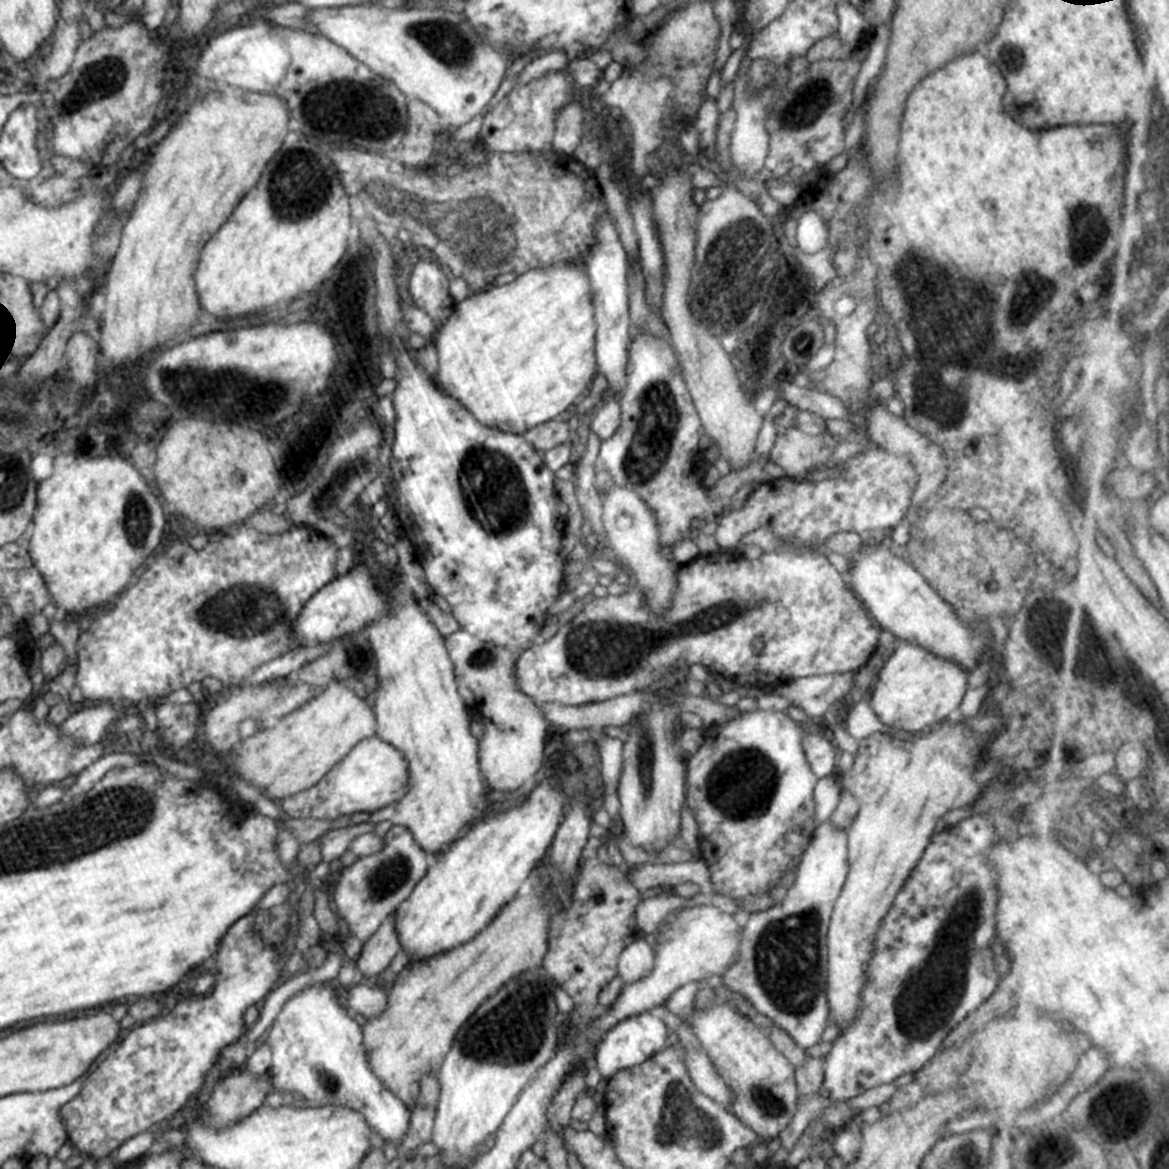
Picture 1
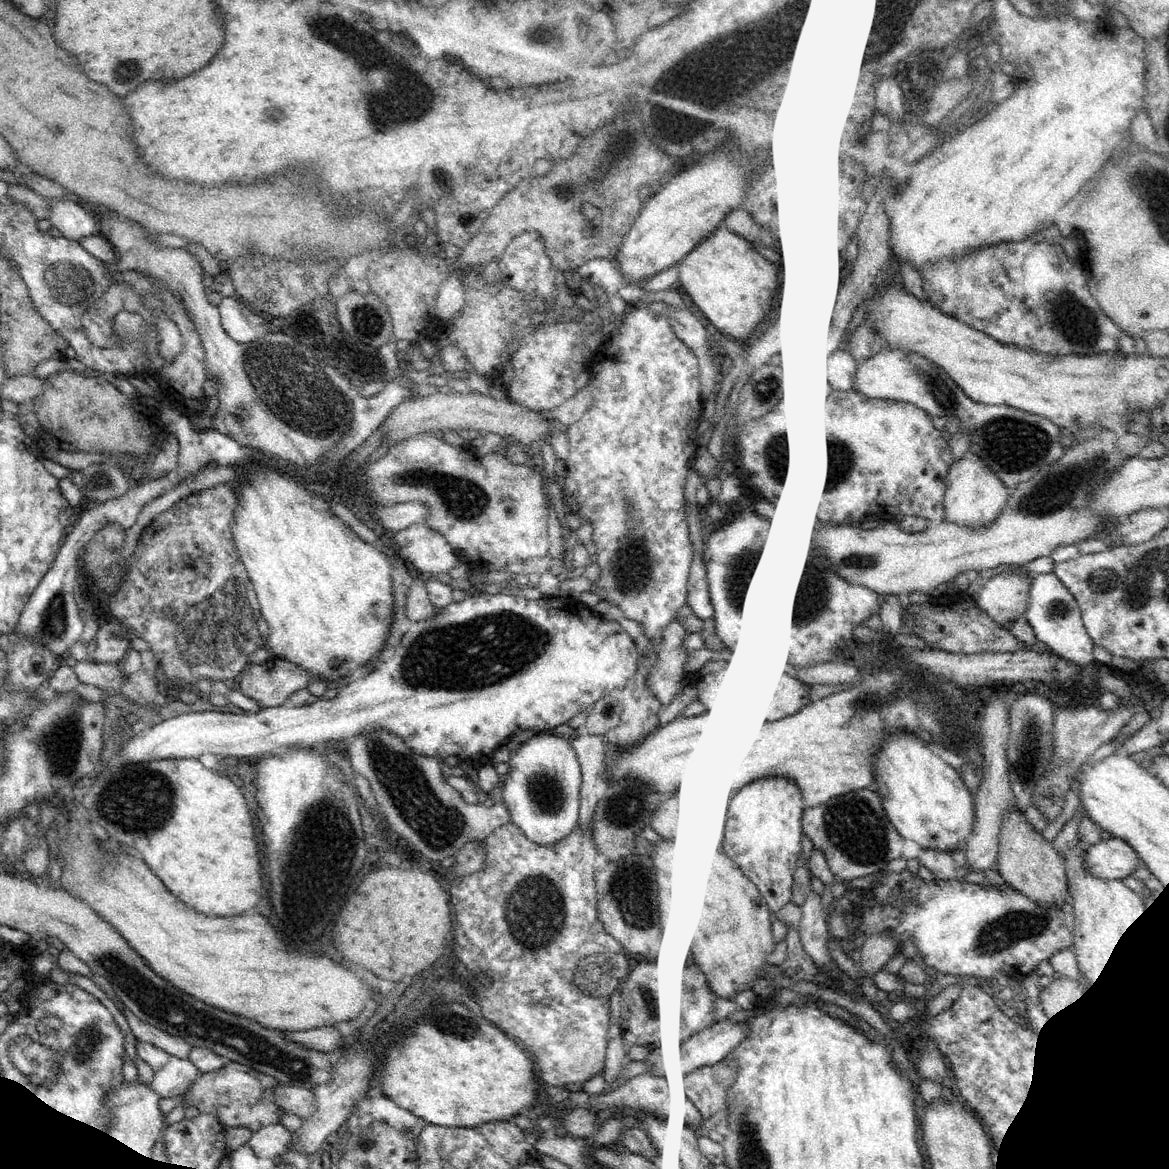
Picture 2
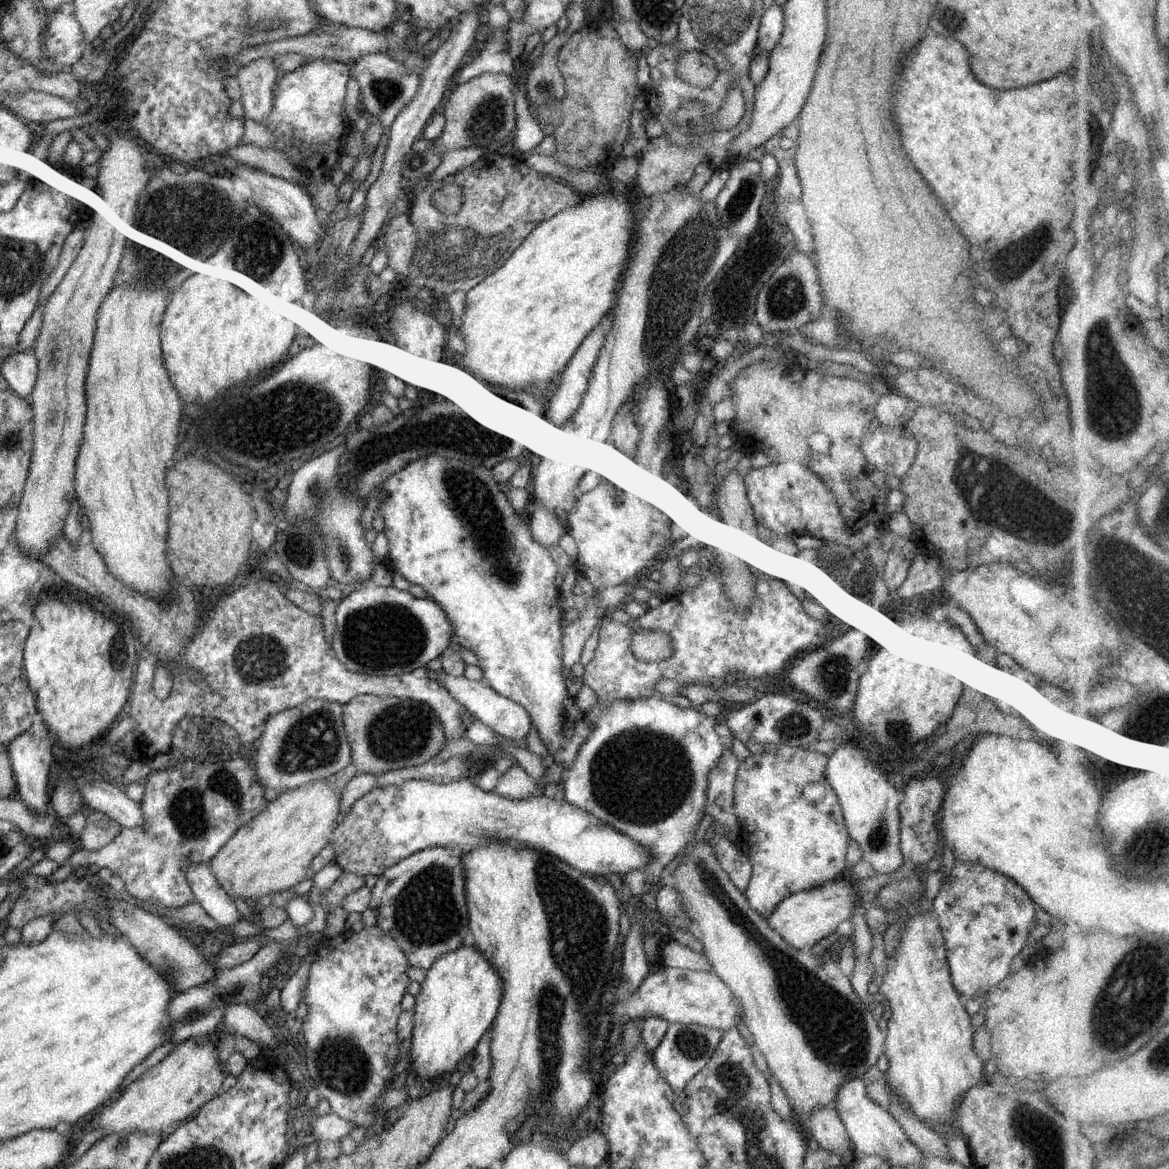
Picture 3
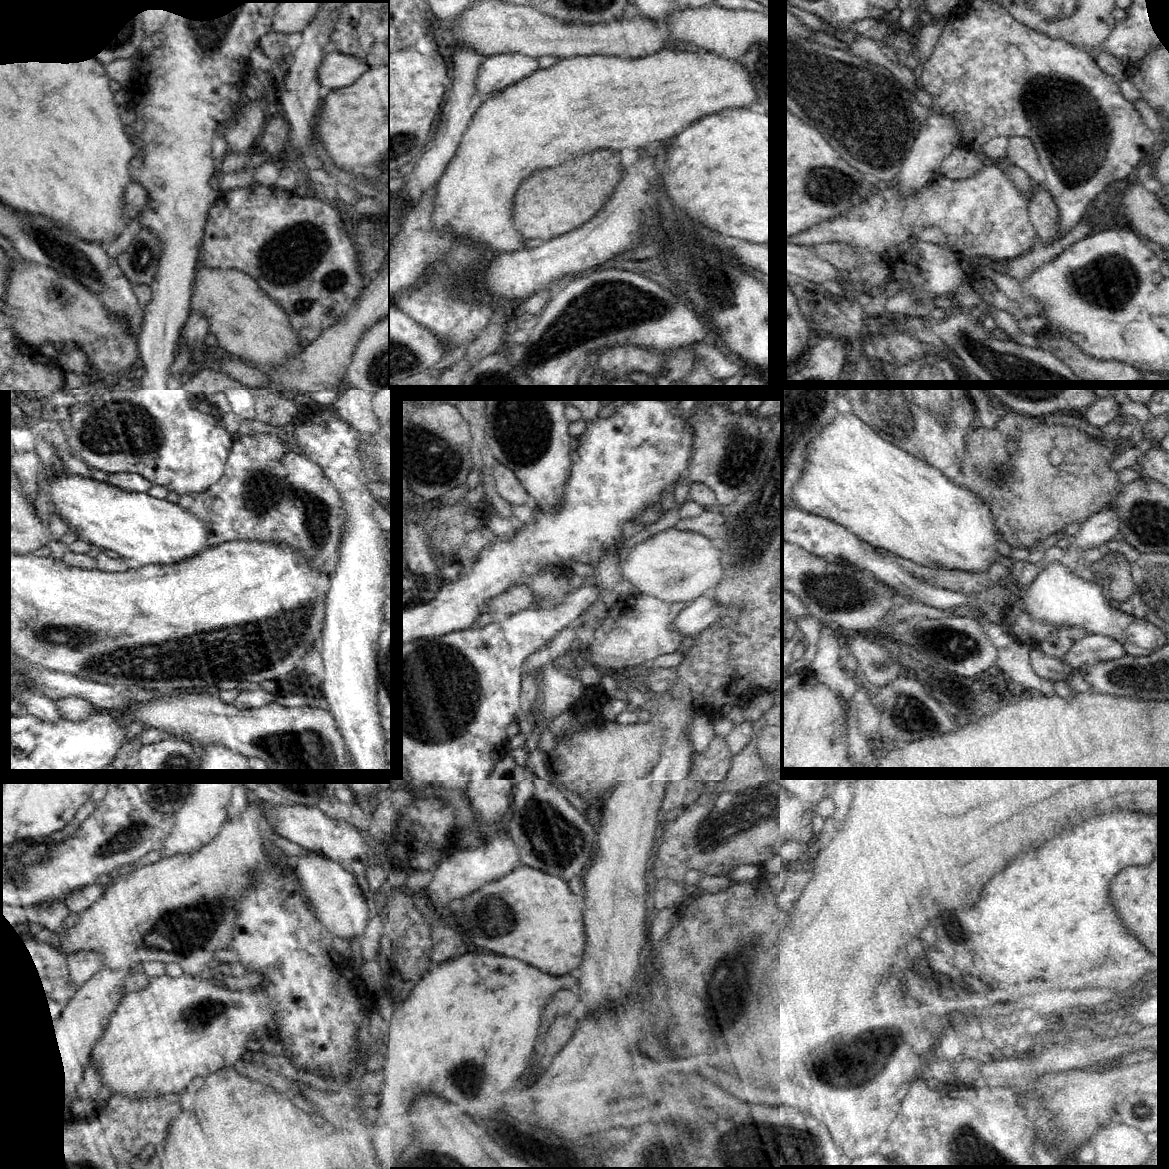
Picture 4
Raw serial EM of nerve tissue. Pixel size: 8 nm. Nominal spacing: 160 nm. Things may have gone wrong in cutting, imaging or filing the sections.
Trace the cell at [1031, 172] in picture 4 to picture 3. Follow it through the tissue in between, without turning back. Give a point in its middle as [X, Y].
[257, 79]

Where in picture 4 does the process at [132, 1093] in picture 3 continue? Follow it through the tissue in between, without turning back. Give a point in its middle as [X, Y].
[45, 308]

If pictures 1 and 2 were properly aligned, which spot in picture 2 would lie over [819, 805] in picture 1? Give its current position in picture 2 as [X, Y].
[859, 393]

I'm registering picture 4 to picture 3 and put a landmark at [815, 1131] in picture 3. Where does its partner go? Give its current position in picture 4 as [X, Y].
[104, 924]

